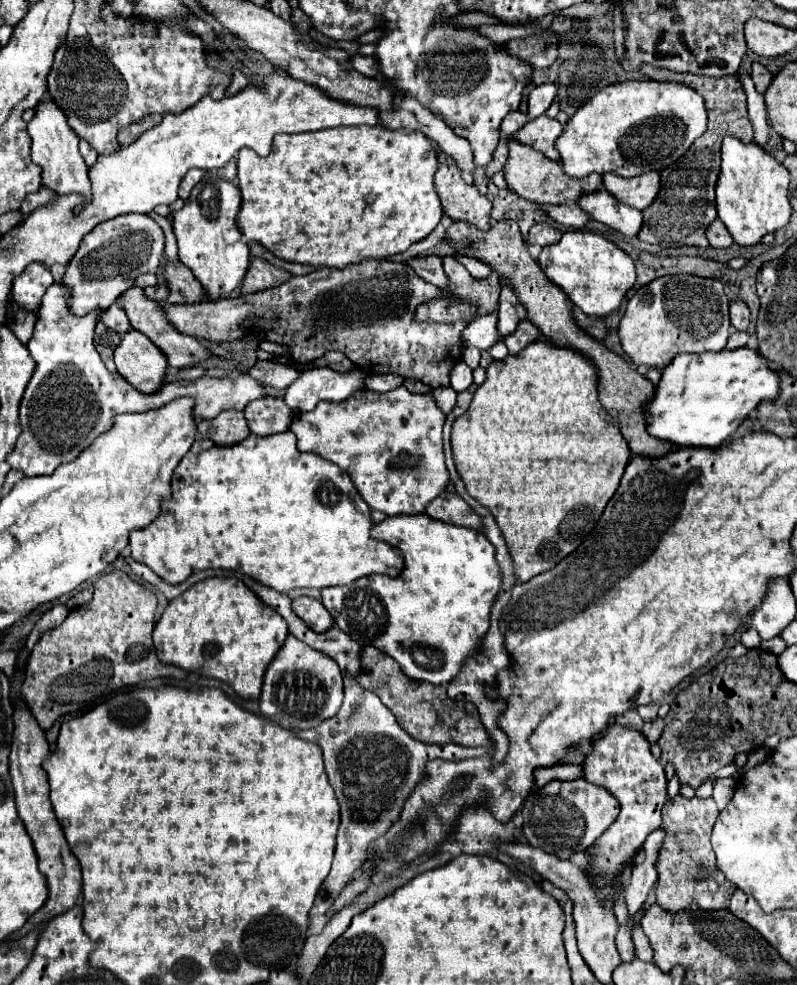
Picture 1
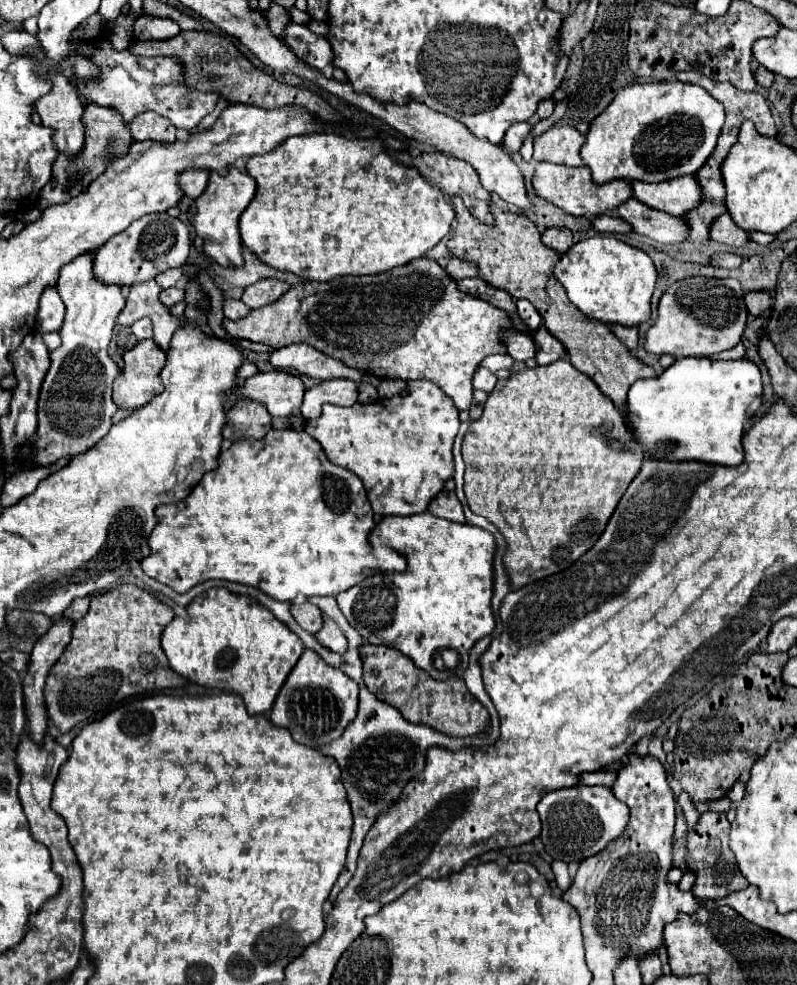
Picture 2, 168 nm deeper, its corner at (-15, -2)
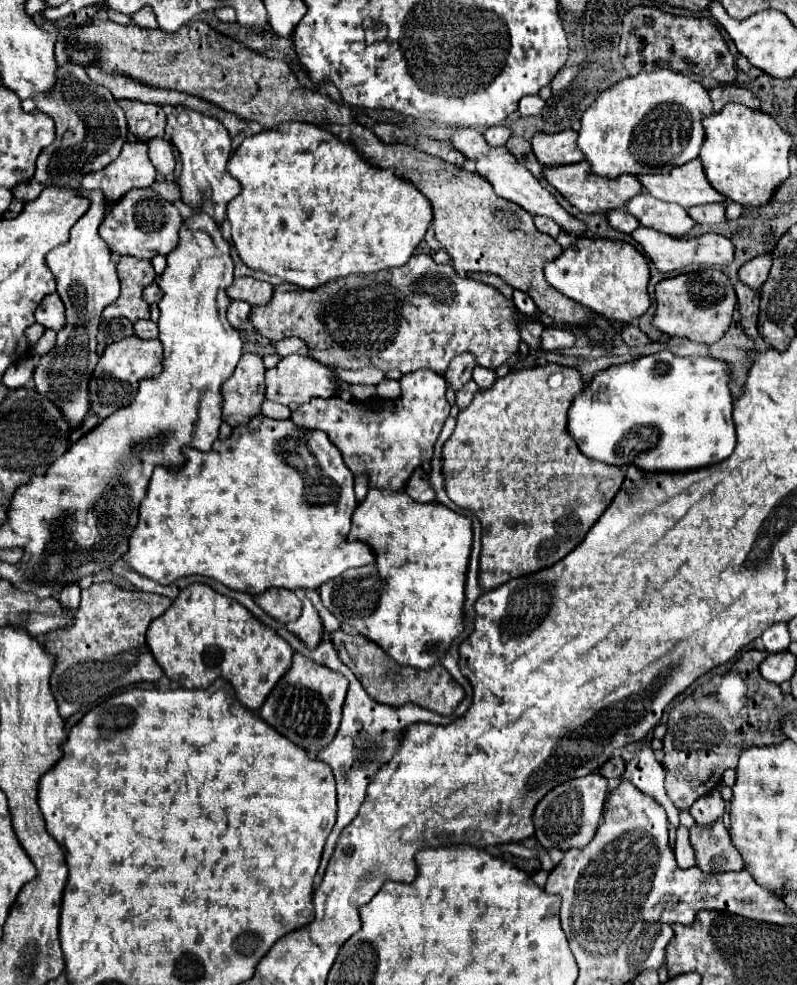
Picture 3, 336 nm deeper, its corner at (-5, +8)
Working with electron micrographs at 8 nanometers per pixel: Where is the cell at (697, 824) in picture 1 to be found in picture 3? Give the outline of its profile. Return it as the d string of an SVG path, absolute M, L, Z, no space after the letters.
M715 820L709 826L693 824L691 846L695 850L695 866L701 872L717 874L717 872L739 872L743 870L741 856L737 856L729 832L721 820Z

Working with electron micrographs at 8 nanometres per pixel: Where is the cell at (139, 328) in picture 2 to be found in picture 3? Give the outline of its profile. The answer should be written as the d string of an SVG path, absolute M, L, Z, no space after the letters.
M137 320L137 322L133 322L133 328L135 328L135 336L145 338L145 340L159 336L157 324L153 320Z

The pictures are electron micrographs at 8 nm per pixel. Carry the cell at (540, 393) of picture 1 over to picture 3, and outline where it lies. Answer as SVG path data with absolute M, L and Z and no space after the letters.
M561 364L513 370L497 378L491 388L479 390L473 402L459 412L457 426L443 446L443 472L447 476L447 496L465 510L471 510L483 524L483 548L479 560L479 580L485 590L493 590L511 578L553 566L567 556L597 522L623 482L623 468L597 462L581 454L567 430L567 414L573 396L585 388L575 368Z

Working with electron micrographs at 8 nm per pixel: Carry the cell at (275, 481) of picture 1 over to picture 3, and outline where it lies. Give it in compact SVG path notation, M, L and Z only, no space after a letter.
M255 416L247 426L233 428L233 434L227 440L217 440L211 448L211 452L201 454L195 448L185 448L187 464L185 468L173 476L171 472L165 472L165 468L155 468L153 480L149 482L149 490L145 500L141 502L139 508L139 524L133 530L133 536L129 538L129 552L123 556L123 560L141 576L147 576L159 584L171 584L181 576L191 576L191 574L201 574L215 578L217 582L225 584L227 588L239 590L239 592L249 592L251 596L265 592L267 588L287 588L287 590L297 590L297 588L319 588L327 580L333 580L341 576L349 568L365 566L375 562L375 552L371 550L369 544L365 542L349 542L347 534L351 528L351 516L357 508L357 498L353 492L353 474L349 468L343 464L341 452L333 448L329 442L329 436L321 430L299 430L291 420L273 420L267 416Z

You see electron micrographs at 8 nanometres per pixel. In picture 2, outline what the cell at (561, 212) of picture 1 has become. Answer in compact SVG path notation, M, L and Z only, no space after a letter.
M603 214L603 216L597 216L593 218L593 226L603 232L603 234L629 234L633 228L619 216L609 216L609 214Z

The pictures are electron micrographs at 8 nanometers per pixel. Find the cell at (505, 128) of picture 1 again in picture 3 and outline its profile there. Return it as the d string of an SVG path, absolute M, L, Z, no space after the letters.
M491 126L485 132L485 140L489 146L501 146L509 140L509 136L511 136L511 128L507 128L507 126Z

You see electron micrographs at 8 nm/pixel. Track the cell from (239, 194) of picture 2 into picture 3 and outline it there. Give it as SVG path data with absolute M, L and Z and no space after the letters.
M185 109L177 112L176 116L167 116L165 132L177 146L183 164L179 176L181 200L195 212L209 214L217 222L217 226L221 226L225 220L227 202L231 202L237 196L237 192L241 192L241 184L227 172L227 162L231 154L229 132L215 118Z

